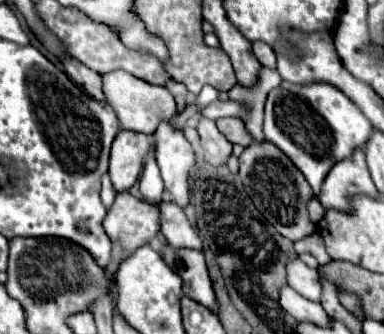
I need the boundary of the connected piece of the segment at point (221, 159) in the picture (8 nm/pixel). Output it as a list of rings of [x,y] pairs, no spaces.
[[[201,118],[197,130],[199,130],[199,136],[201,136],[201,148],[203,148],[205,160],[213,166],[227,164],[227,160],[233,152],[233,148],[231,148],[233,144],[217,130],[215,122],[207,120],[207,118]]]

